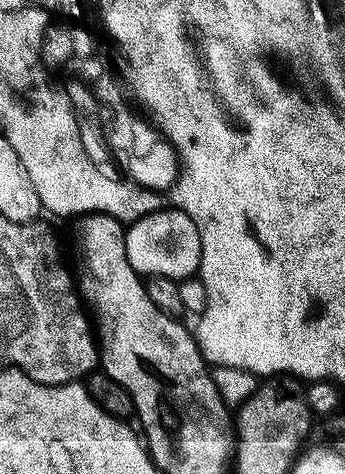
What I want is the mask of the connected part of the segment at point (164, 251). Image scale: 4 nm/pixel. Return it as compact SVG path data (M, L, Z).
M170 208L145 215L140 222L130 223L127 230L127 255L129 264L140 276L147 278L171 278L182 282L196 277L203 264L201 232L197 224L178 208Z

